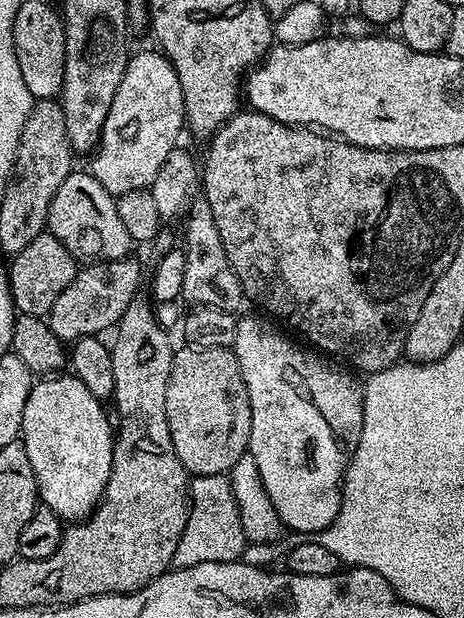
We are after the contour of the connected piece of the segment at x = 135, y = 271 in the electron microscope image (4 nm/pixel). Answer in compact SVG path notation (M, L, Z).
M134 258L90 262L79 267L68 290L56 298L48 313L52 334L64 342L73 342L85 336L106 334L106 331L109 333L117 325L124 310L128 310L130 303L139 295L138 283L141 280L143 283L144 272L142 276L142 268Z

